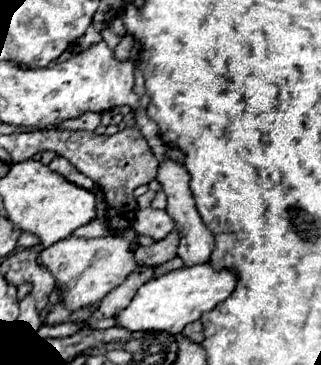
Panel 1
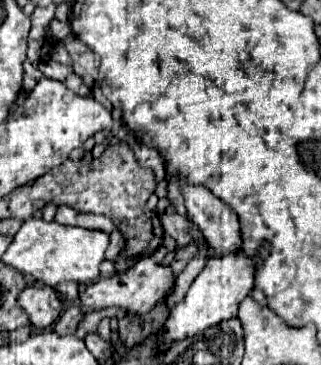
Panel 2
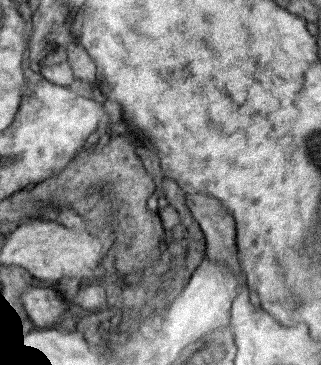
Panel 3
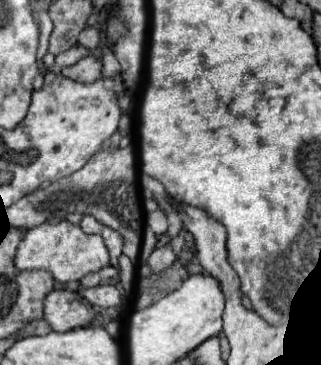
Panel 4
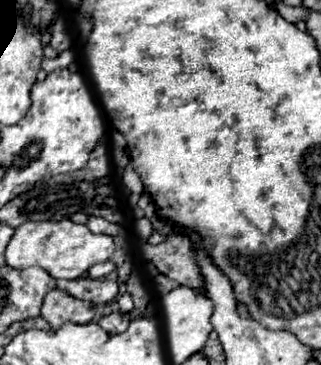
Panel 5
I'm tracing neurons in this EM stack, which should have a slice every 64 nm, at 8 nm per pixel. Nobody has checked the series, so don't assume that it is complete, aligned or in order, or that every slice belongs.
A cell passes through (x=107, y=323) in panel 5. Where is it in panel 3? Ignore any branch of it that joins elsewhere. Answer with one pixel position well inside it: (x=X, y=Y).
(x=98, y=342)

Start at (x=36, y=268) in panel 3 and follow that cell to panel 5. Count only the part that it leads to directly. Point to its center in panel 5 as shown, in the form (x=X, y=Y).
(x=65, y=250)

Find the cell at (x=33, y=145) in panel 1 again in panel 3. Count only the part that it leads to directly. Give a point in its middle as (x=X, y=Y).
(x=113, y=183)

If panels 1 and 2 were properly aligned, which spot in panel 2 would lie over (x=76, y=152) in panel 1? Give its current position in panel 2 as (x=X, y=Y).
(x=71, y=192)

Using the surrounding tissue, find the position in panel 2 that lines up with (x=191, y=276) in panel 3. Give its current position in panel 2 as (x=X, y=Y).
(x=194, y=279)

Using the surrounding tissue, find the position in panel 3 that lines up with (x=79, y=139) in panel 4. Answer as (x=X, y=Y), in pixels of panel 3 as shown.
(x=62, y=141)

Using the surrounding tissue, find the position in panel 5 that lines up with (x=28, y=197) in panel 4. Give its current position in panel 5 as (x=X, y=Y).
(x=20, y=195)

